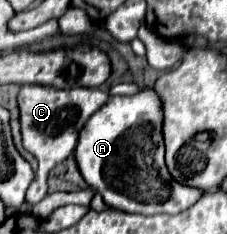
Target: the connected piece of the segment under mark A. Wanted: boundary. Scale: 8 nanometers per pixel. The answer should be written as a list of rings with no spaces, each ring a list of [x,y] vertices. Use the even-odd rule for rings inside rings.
[[[142,88],[136,96],[108,96],[108,102],[96,110],[84,124],[84,128],[78,134],[78,144],[74,150],[74,158],[78,164],[78,170],[86,184],[100,192],[106,206],[130,214],[178,214],[190,208],[200,196],[202,190],[184,188],[182,184],[176,184],[176,180],[170,178],[170,172],[164,164],[164,140],[162,140],[162,112],[160,112],[160,100],[150,88]]]

